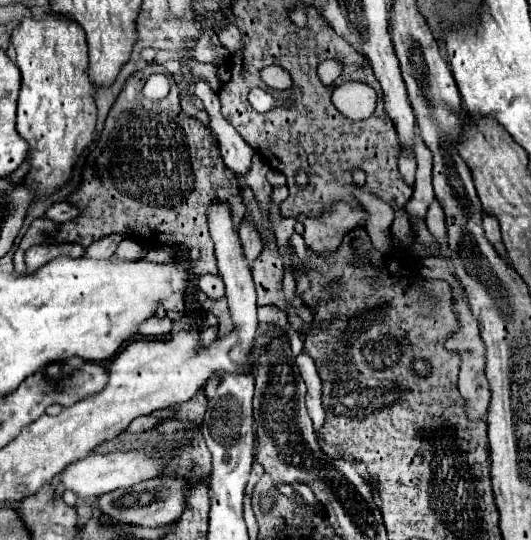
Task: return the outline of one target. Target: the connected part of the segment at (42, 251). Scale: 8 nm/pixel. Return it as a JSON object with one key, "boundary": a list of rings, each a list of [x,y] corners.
{"boundary":[[[36,244],[24,252],[24,262],[28,272],[36,272],[54,258],[60,258],[60,256],[78,258],[82,254],[84,254],[84,248],[80,244]]]}

